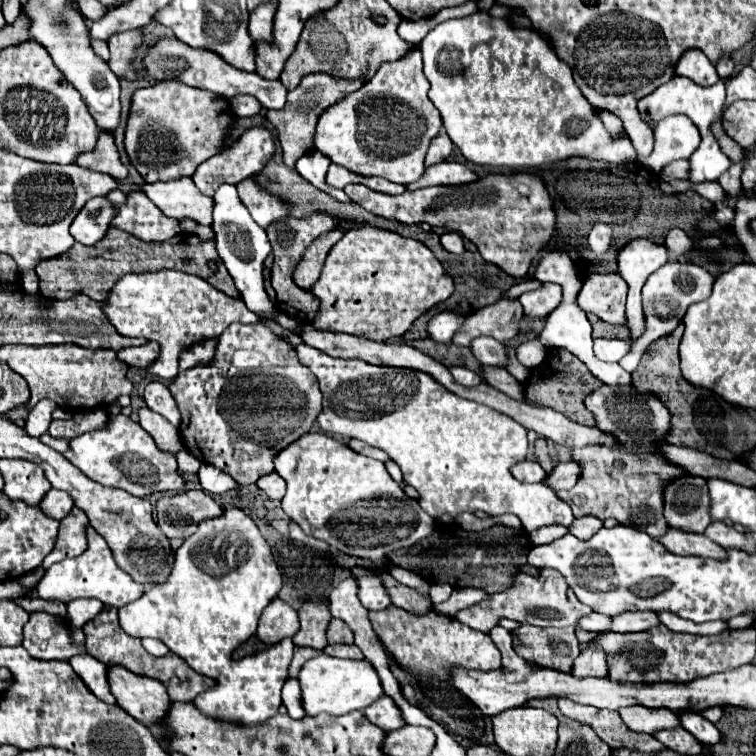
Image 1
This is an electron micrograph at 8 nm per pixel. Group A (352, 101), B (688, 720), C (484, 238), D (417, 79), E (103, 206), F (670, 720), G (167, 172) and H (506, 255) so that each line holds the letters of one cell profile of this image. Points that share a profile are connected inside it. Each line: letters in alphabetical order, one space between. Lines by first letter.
A D
B
C H
E
F
G

